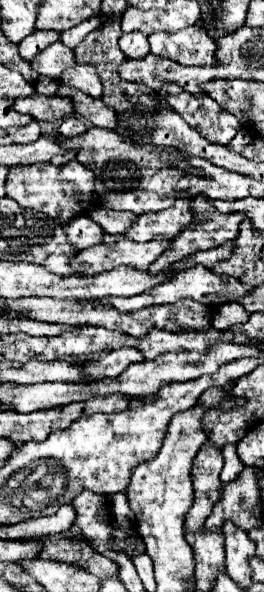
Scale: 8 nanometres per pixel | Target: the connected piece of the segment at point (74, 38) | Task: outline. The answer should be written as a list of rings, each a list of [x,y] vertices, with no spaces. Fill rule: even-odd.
[[[96,18],[86,20],[86,22],[78,24],[76,28],[70,28],[70,30],[60,32],[60,42],[62,42],[64,46],[68,46],[68,48],[76,48],[76,46],[84,40],[84,36],[86,36],[88,32],[96,30],[100,24],[102,24],[102,22],[100,22],[100,20],[96,20]]]

